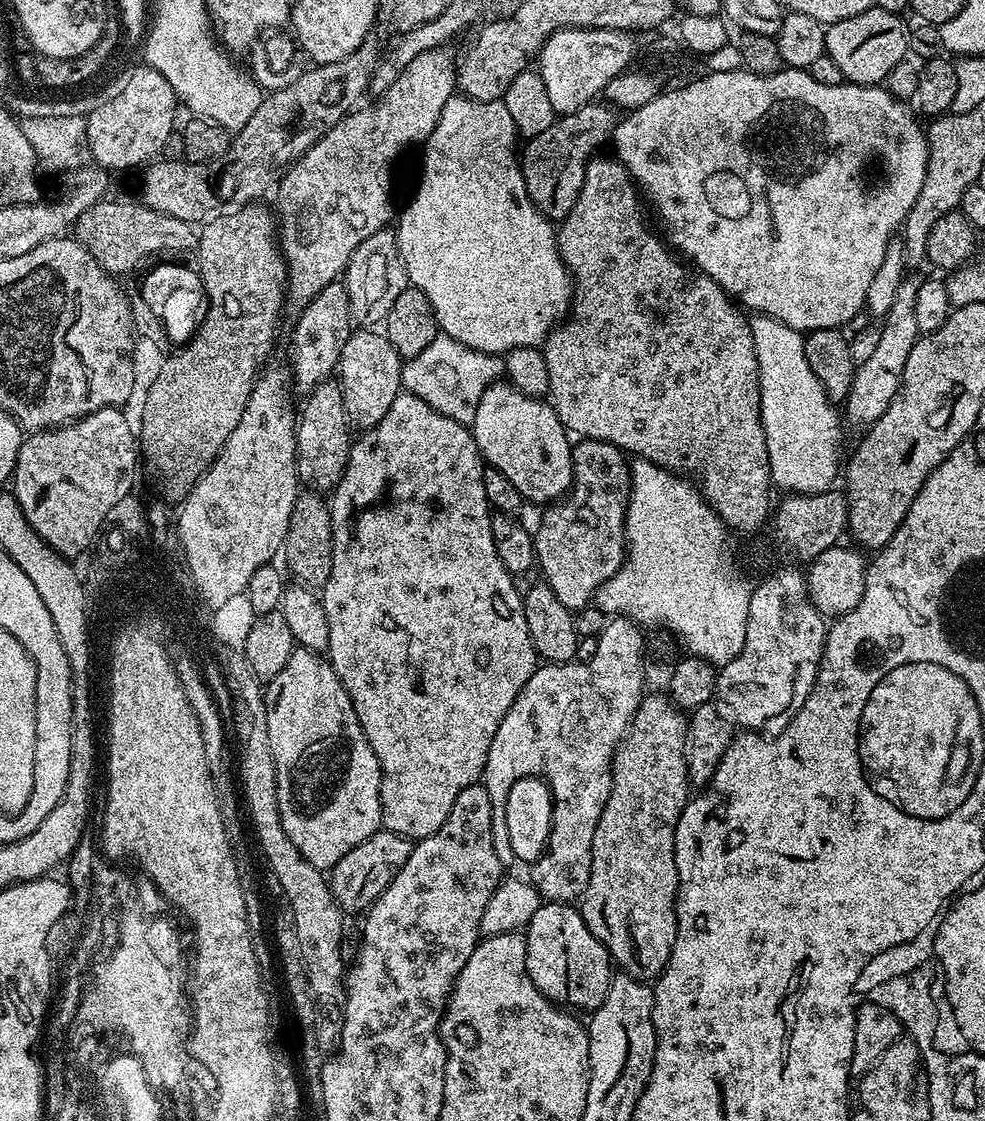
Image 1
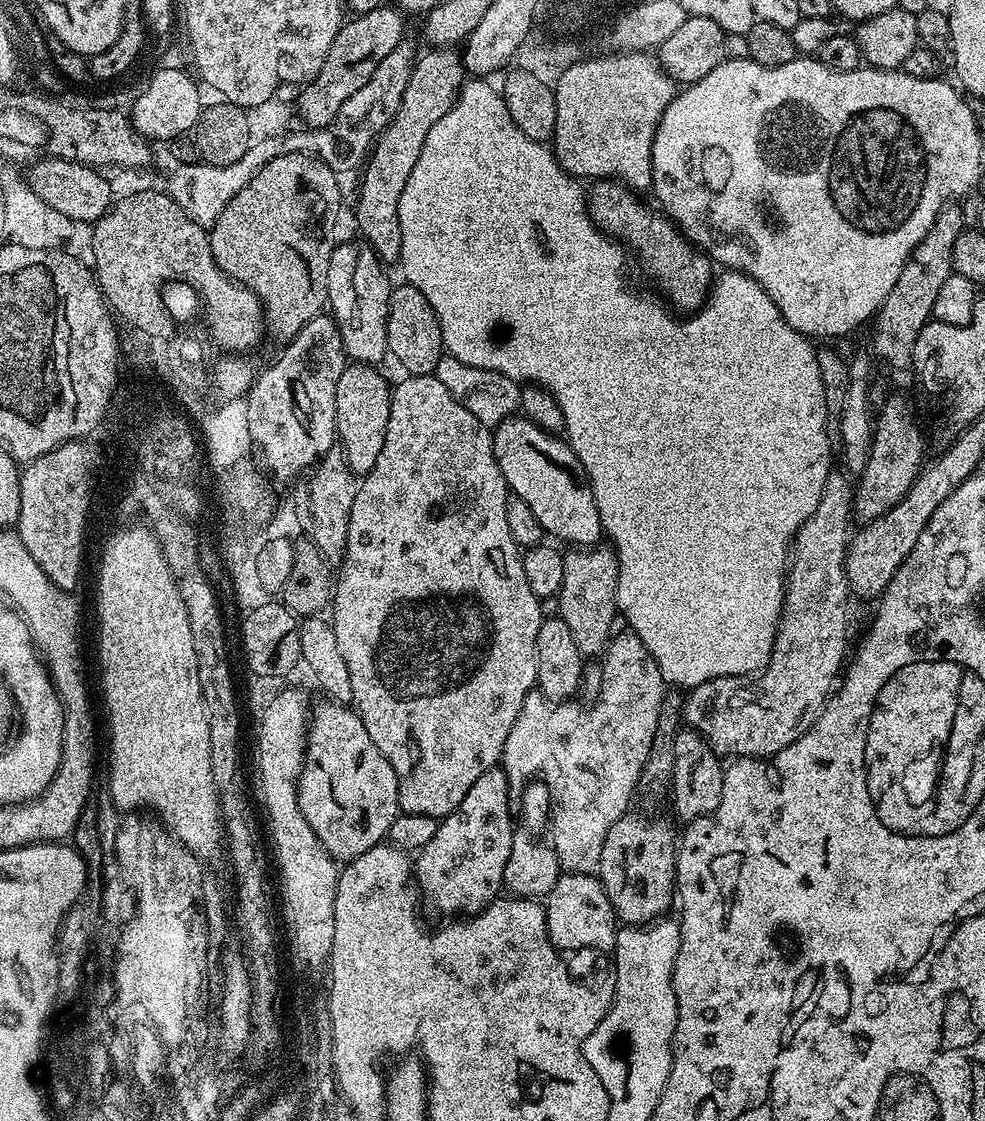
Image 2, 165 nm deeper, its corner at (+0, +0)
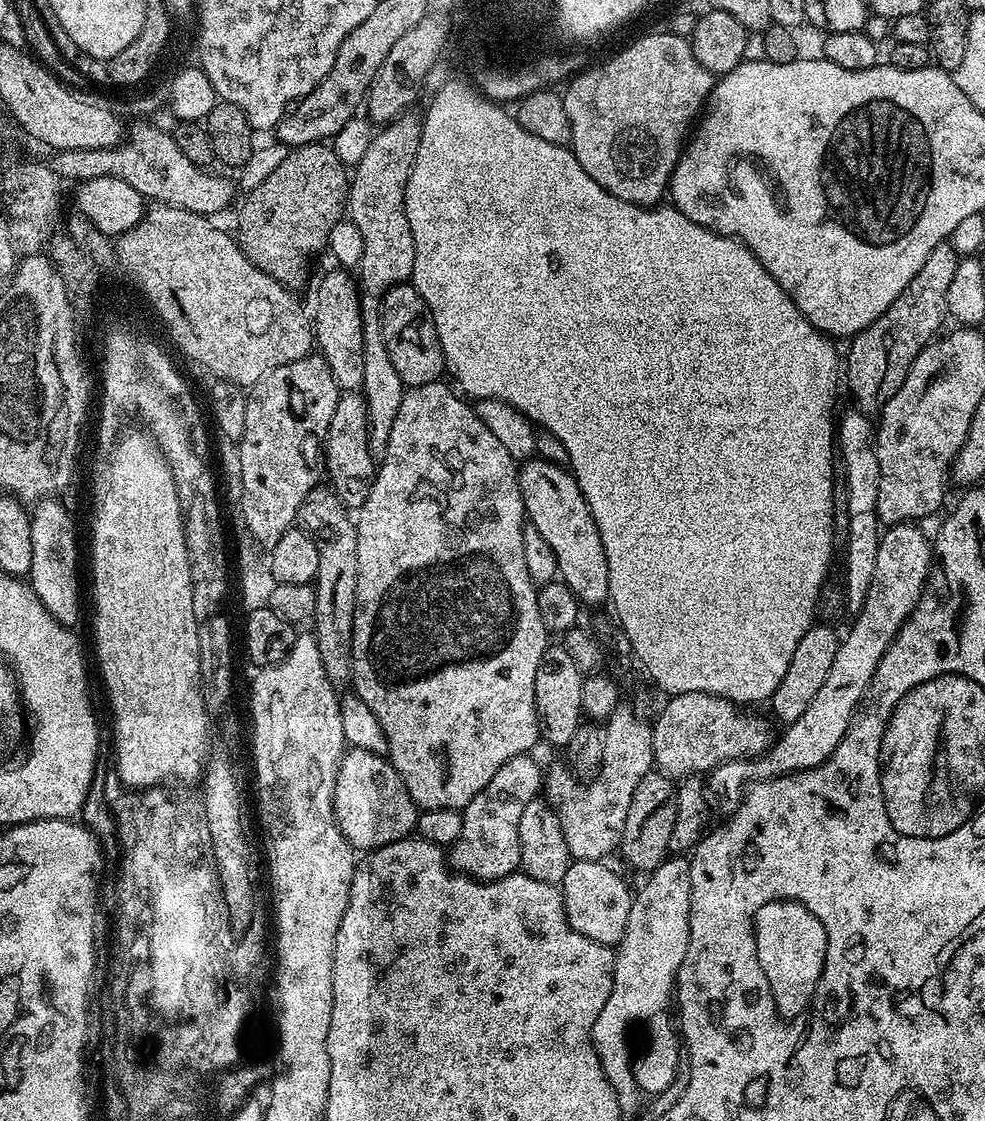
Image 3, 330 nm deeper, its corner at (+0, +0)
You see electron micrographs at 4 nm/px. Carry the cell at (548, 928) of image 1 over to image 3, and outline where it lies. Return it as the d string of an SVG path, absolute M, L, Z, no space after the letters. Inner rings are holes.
M573 860L566 870L566 878L562 885L564 893L564 909L566 918L578 934L590 938L599 944L609 946L619 945L622 934L626 930L626 918L630 918L630 906L634 895L633 889L628 889L628 884L612 868L607 868L607 863L598 860Z

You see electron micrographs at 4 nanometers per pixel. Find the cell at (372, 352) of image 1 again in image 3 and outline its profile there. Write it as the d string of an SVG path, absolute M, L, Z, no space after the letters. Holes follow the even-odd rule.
M359 391L344 392L338 398L334 418L330 418L328 433L324 435L322 464L327 479L332 479L332 491L349 509L358 510L370 494L378 467L374 453L368 449L368 404Z

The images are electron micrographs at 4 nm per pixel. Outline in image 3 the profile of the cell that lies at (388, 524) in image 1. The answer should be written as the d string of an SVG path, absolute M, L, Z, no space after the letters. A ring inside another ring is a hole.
M437 382L405 391L402 406L398 406L398 418L394 418L394 427L390 430L388 445L376 469L372 489L354 520L358 538L358 598L354 610L350 684L356 687L353 688L354 695L374 710L378 726L382 726L386 734L387 759L420 810L464 809L474 794L481 792L486 782L490 782L490 778L494 778L494 774L510 762L510 758L533 751L536 740L541 739L534 702L534 678L538 674L542 654L550 647L550 633L542 626L542 618L538 614L537 585L533 584L530 574L526 574L526 558L522 558L522 530L526 513L520 493L517 461L512 459L506 446L490 434L486 422L478 418L475 407L463 395L449 388L444 382Z

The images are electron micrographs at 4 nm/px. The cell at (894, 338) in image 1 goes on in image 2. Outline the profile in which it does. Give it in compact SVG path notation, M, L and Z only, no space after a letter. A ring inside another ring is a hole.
M829 471L822 498L818 498L818 510L810 514L807 522L792 537L790 563L786 568L784 582L784 601L780 610L780 621L776 627L774 646L766 667L759 673L758 678L719 676L702 682L687 693L686 703L683 705L683 719L697 732L703 733L721 757L771 758L778 755L783 748L790 746L802 734L806 734L810 726L814 726L814 722L820 717L820 711L824 709L837 687L838 677L846 664L844 651L848 648L850 589L848 575L844 569L844 558L848 553L850 539L848 520L853 519L854 484L847 471L836 471Z

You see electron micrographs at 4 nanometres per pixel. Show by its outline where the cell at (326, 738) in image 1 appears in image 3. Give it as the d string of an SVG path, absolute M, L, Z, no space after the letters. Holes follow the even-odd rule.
M349 747L340 758L332 799L336 825L353 849L381 848L413 835L418 809L402 778L384 756L370 750Z

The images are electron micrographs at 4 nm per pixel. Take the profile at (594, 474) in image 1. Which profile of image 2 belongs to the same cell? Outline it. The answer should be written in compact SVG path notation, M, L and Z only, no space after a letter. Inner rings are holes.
M584 546L569 551L564 558L562 586L558 593L560 600L559 619L570 626L574 642L581 657L596 658L607 649L613 635L612 623L618 620L616 587L618 586L618 562L611 547ZM600 652L600 653L599 653Z

